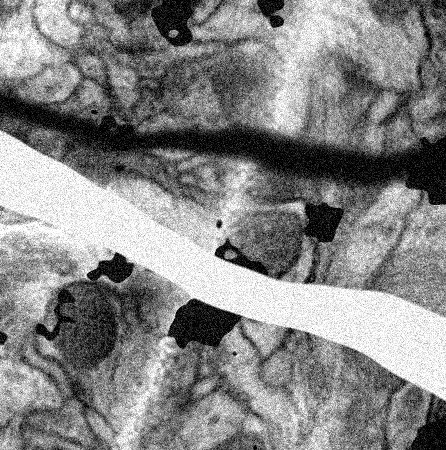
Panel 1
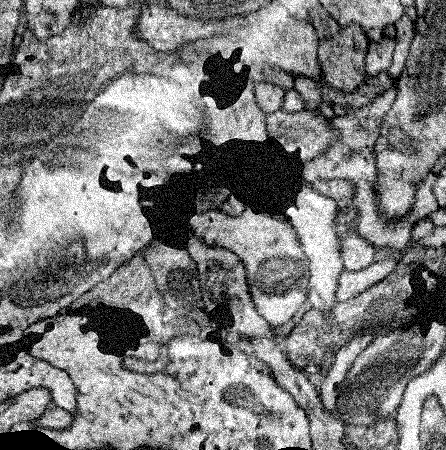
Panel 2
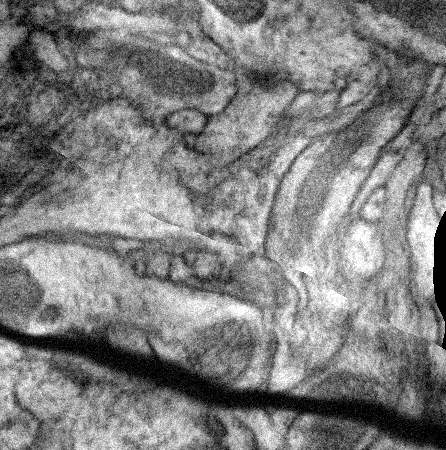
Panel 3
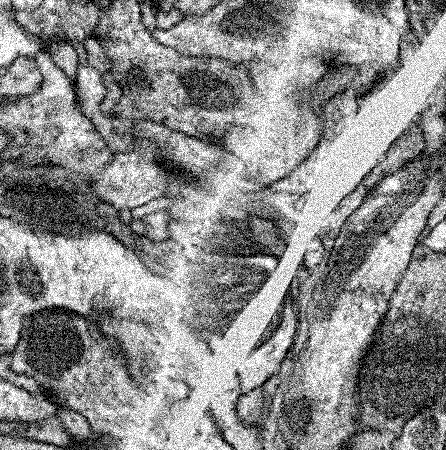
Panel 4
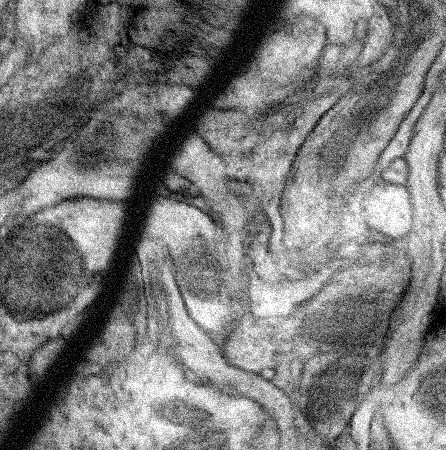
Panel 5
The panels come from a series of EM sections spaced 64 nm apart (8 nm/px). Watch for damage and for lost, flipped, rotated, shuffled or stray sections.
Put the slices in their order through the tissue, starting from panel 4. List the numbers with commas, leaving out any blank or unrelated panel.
4, 1, 3, 5, 2

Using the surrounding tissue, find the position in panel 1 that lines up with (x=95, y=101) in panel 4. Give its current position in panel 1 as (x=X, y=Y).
(x=130, y=106)

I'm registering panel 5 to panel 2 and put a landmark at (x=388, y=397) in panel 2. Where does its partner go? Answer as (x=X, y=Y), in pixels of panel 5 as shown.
(x=343, y=401)

